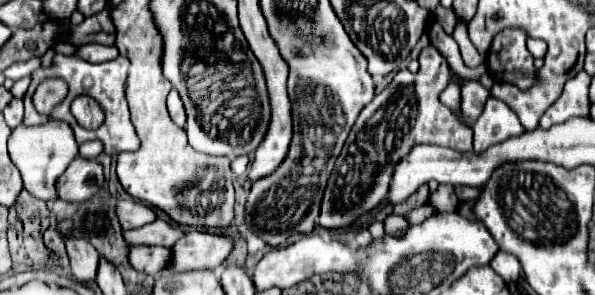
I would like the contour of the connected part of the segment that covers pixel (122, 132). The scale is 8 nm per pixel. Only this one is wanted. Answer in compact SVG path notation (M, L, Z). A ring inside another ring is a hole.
M56 54L53 58L52 65L49 68L39 67L33 72L33 80L27 90L27 95L25 95L25 117L23 117L23 123L25 125L41 125L47 121L45 115L41 115L33 103L31 103L31 95L33 95L33 90L41 83L43 80L48 78L61 78L67 81L69 85L69 93L67 97L51 111L51 117L53 119L61 119L61 121L67 121L73 131L75 131L75 139L77 143L85 143L85 141L93 141L93 139L99 139L103 141L105 145L105 153L107 155L117 155L121 151L135 151L139 149L139 137L135 133L135 127L129 119L129 107L127 107L127 101L125 101L125 81L127 81L127 71L129 71L129 61L125 57L117 57L117 59L112 60L112 63L100 63L93 64L88 61L83 61L83 59L77 59L75 56L65 56L63 54ZM59 67L63 70L56 70ZM77 95L91 95L93 99L97 99L101 103L101 107L105 109L107 117L103 121L103 125L99 129L83 129L75 117L71 115L69 111L69 105L71 101L77 97Z

